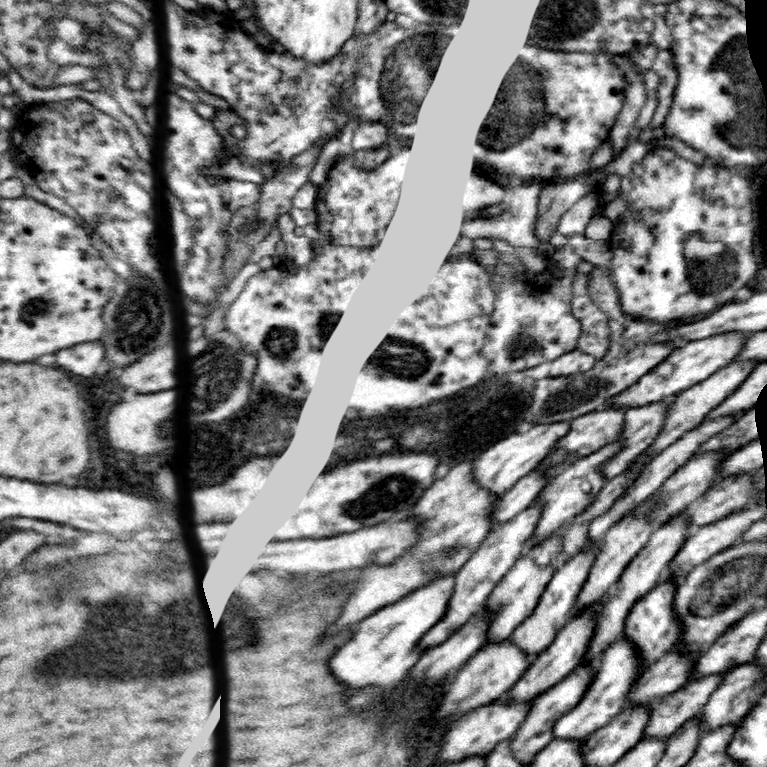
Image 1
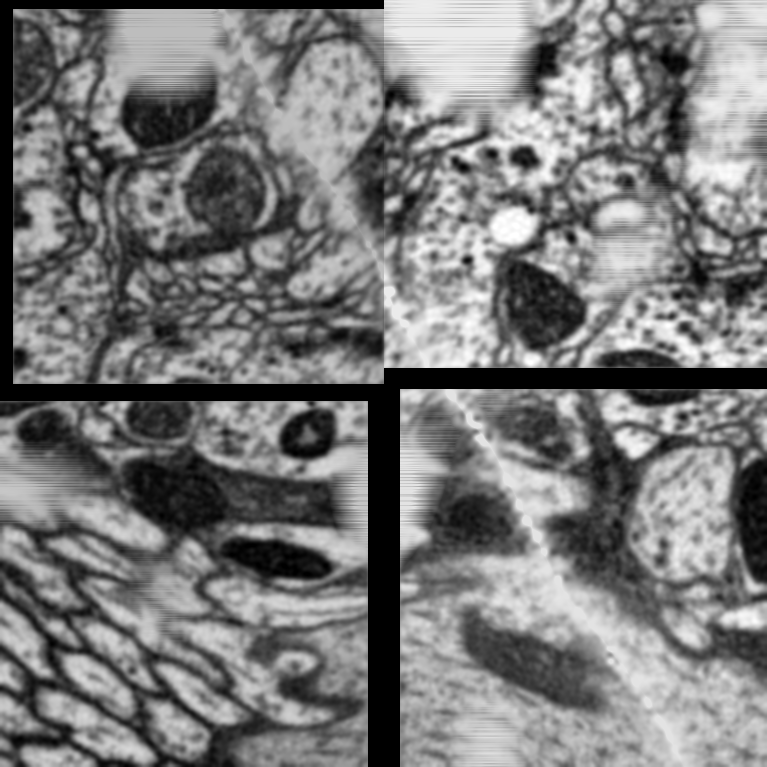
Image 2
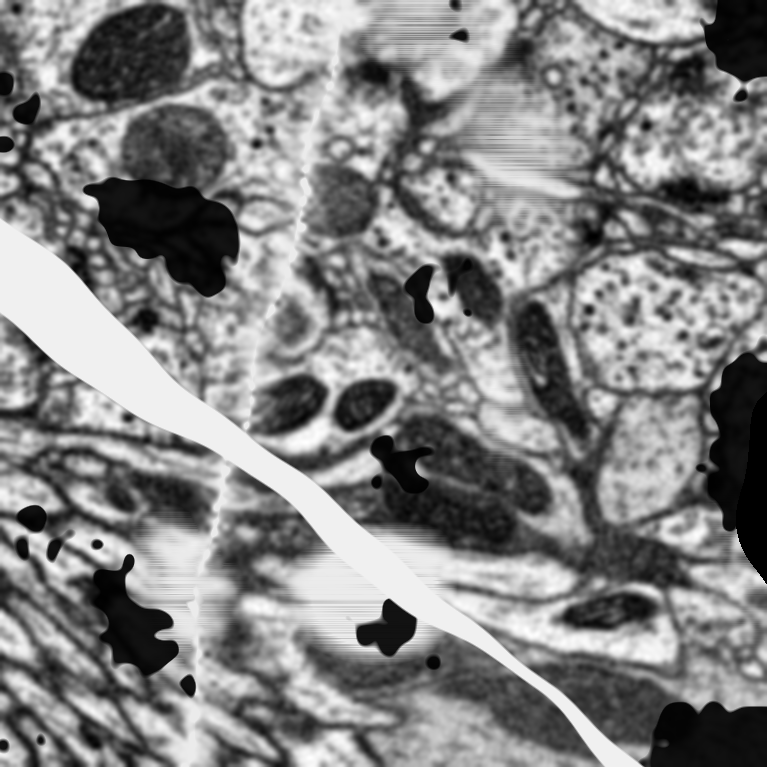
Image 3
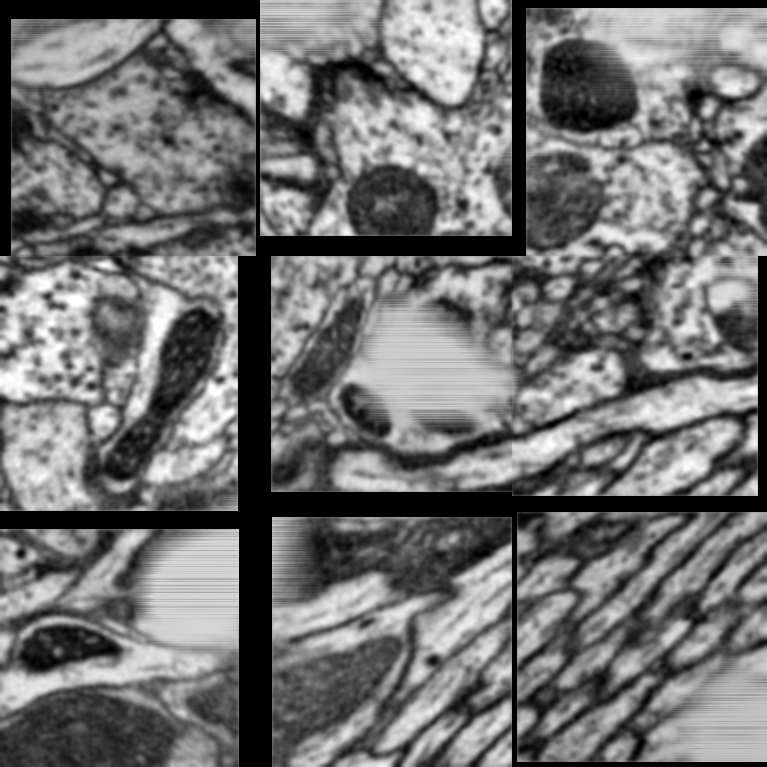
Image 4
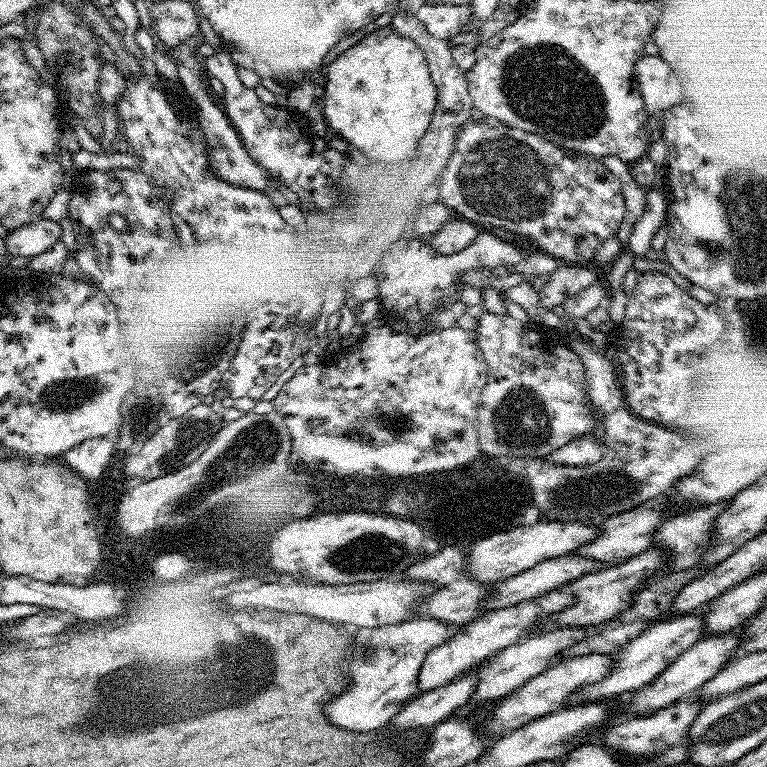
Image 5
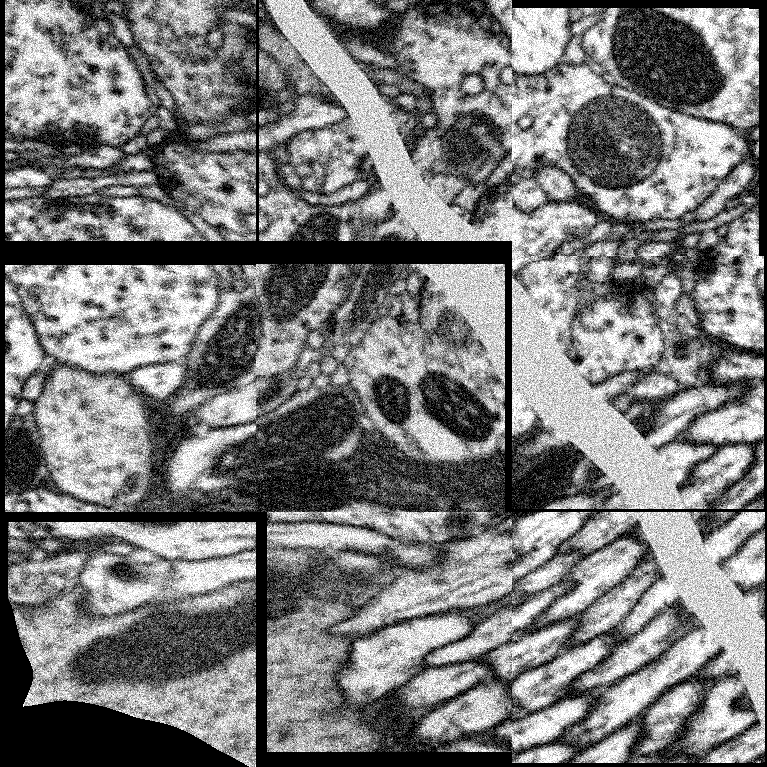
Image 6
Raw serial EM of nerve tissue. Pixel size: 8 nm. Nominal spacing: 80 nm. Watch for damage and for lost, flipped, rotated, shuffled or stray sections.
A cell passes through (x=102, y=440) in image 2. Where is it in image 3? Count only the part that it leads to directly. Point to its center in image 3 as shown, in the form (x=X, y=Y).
(x=87, y=465)

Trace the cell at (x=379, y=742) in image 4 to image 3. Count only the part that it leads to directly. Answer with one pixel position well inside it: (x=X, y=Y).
(x=228, y=687)

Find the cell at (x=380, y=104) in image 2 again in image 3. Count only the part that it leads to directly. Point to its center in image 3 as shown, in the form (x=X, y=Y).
(x=290, y=24)

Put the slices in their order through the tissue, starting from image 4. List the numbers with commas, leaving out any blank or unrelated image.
4, 3, 6, 1, 5, 2

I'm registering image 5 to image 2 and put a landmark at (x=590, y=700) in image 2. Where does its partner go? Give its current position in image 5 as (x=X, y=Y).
(x=159, y=711)

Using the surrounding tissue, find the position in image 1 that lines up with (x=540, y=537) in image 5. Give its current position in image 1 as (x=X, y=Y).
(x=546, y=434)

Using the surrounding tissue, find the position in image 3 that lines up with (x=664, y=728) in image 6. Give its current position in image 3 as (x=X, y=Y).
(x=27, y=753)

